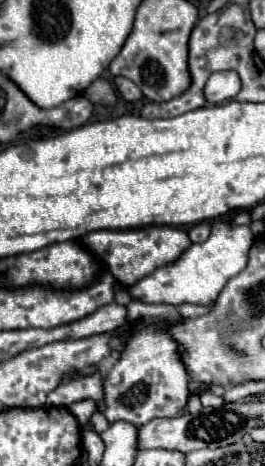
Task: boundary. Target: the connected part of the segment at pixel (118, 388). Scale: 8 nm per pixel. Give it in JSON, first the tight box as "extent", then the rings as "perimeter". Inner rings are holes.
{"extent":[103,328,189,426],"perimeter":[[[141,328],[139,332],[135,332],[131,336],[119,362],[105,376],[105,382],[103,382],[105,410],[103,410],[103,416],[109,420],[109,424],[123,420],[123,422],[129,422],[133,426],[143,426],[149,420],[159,418],[159,416],[177,416],[177,412],[181,412],[185,408],[187,398],[189,398],[189,376],[183,368],[183,362],[179,360],[175,342],[159,328]]]}

